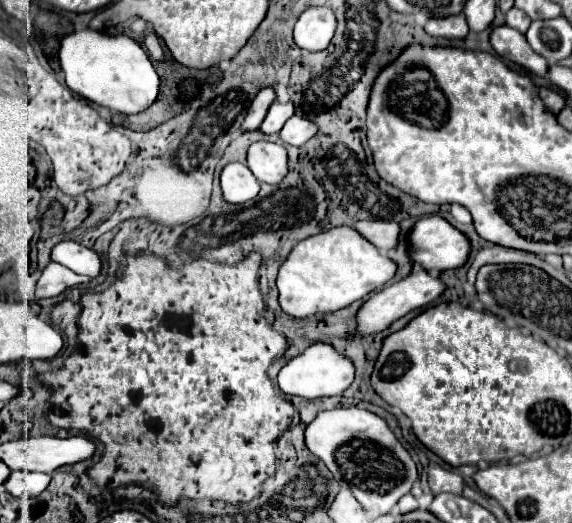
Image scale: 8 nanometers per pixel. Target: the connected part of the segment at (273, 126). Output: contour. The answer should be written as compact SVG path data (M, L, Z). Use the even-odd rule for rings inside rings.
M273 102L259 130L263 134L277 134L283 128L285 120L291 116L293 116L293 104L291 102Z

